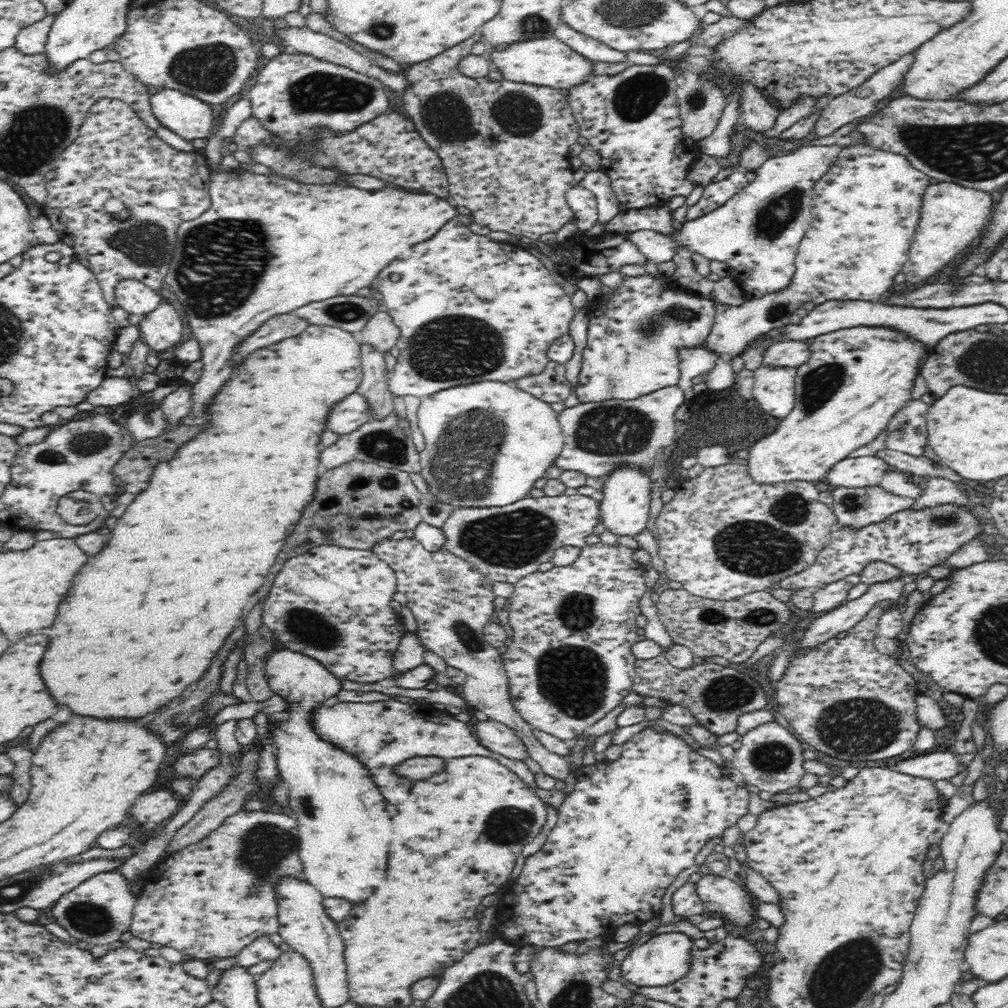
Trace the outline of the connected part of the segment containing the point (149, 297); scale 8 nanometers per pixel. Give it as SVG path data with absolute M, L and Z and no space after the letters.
M122 280L115 288L115 304L128 314L148 314L158 308L162 298L139 280Z

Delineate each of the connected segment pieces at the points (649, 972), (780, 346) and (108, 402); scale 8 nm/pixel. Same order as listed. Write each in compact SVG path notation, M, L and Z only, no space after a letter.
M668 932L654 935L645 944L630 950L622 961L620 972L623 982L640 988L672 984L688 972L692 948L693 939L684 933Z
M778 341L764 351L763 364L797 369L809 359L810 353L804 341Z
M109 376L105 377L96 390L92 390L86 396L86 401L99 407L116 406L133 400L136 395L138 393L130 376Z

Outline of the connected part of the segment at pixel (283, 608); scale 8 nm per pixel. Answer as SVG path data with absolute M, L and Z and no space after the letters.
M338 545L315 546L308 550L308 552L290 557L288 560L283 562L283 567L275 576L267 597L262 599L262 620L264 626L272 630L274 640L282 642L282 644L286 646L286 649L290 649L316 659L318 662L322 663L324 667L326 667L328 672L336 676L339 680L346 679L360 684L386 683L395 674L393 665L395 650L400 644L400 639L407 631L407 628L404 626L404 623L401 622L399 615L394 613L394 610L390 607L392 596L394 596L396 591L397 580L394 571L390 568L390 566L388 566L387 562L380 560L374 551L350 549Z

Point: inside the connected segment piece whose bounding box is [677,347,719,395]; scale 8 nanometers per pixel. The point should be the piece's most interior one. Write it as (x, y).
(696, 361)

